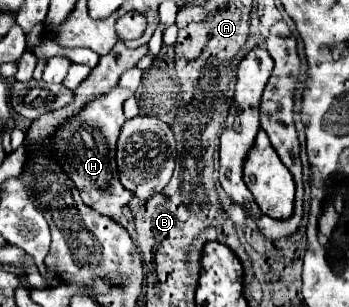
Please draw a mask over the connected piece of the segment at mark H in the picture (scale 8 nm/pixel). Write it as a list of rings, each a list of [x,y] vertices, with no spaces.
[[[115,86],[109,94],[101,94],[101,98],[93,98],[77,118],[69,118],[63,126],[57,128],[57,134],[51,138],[53,152],[65,152],[65,174],[73,180],[81,198],[87,206],[93,206],[99,214],[109,216],[111,220],[119,220],[123,206],[129,204],[133,194],[125,190],[117,178],[115,166],[115,142],[119,138],[121,126],[125,124],[123,102],[133,96],[131,90]]]

